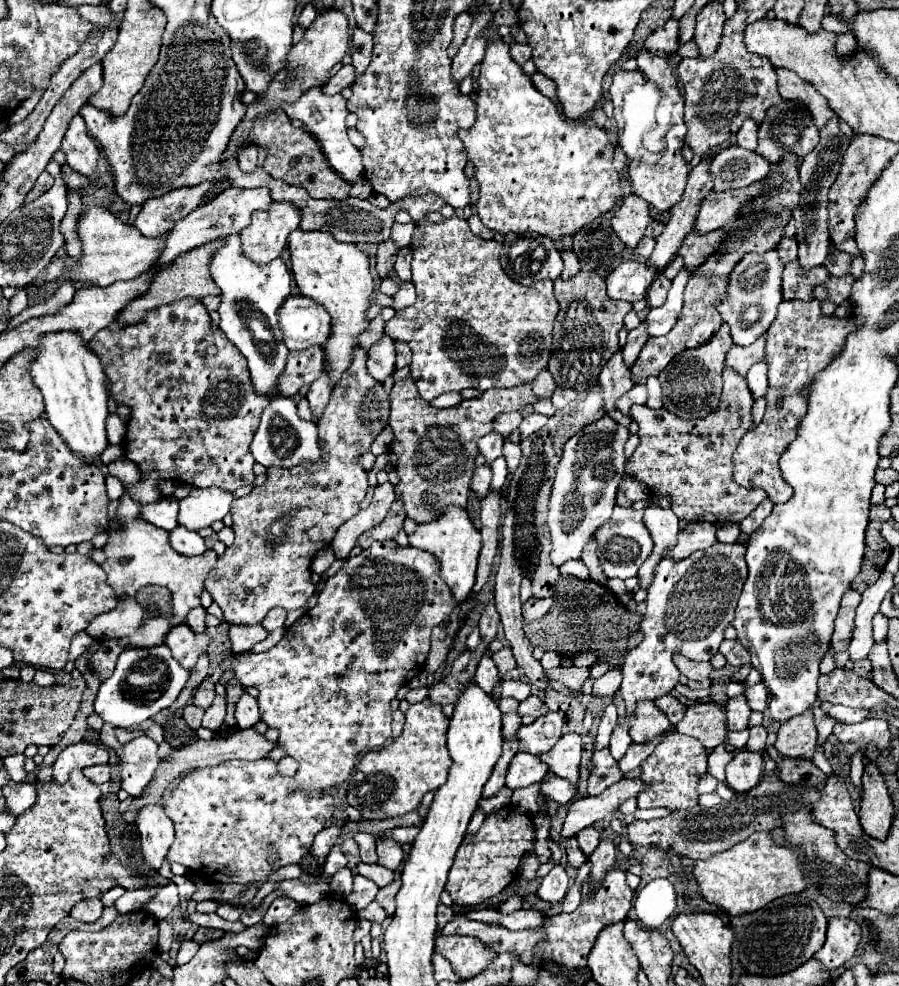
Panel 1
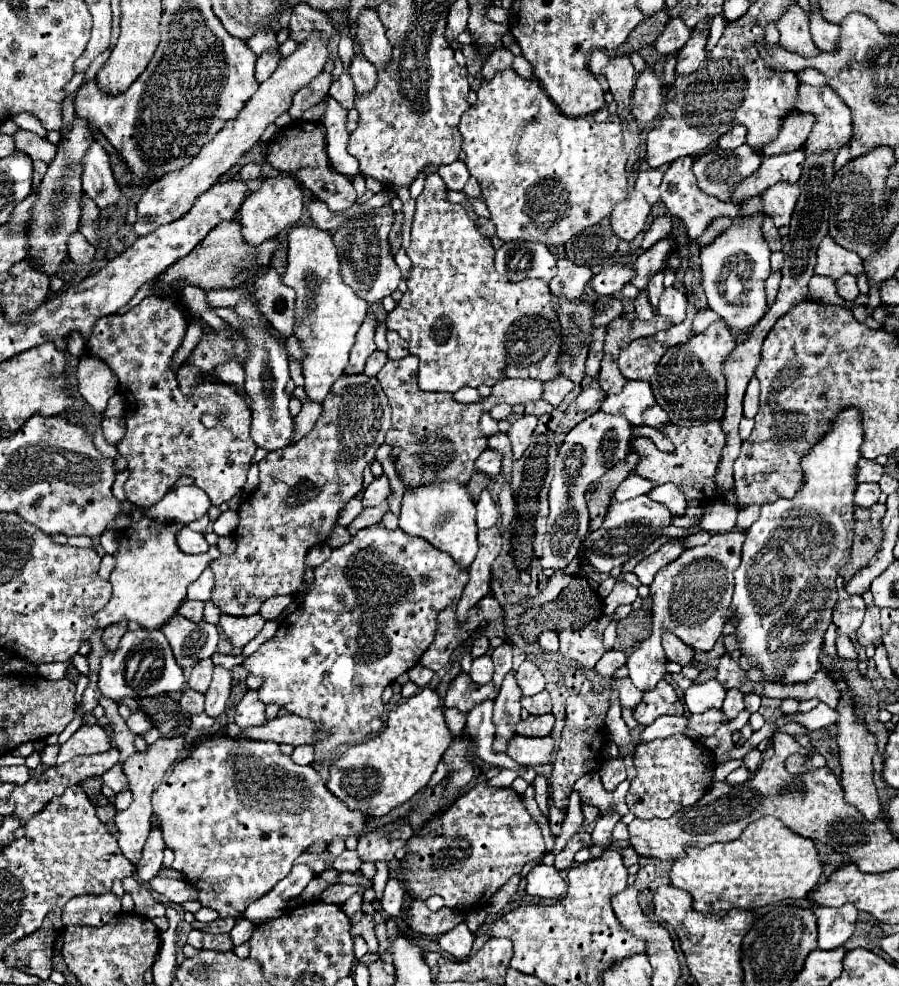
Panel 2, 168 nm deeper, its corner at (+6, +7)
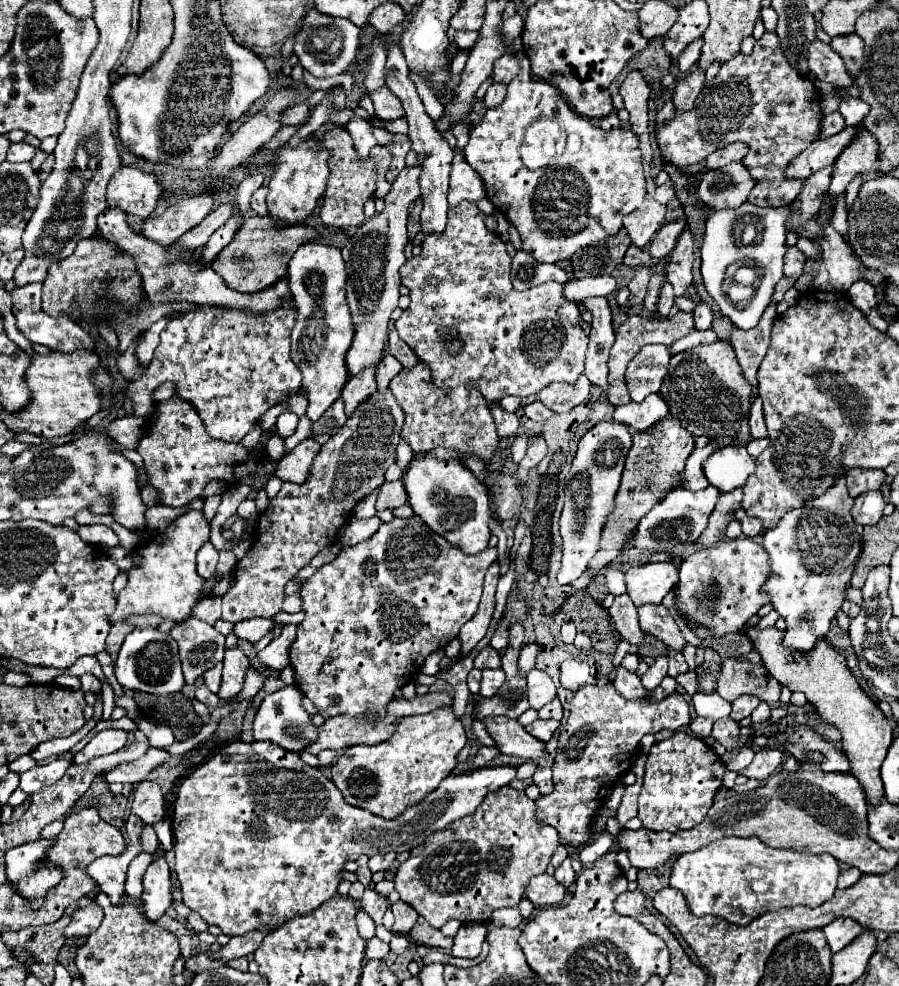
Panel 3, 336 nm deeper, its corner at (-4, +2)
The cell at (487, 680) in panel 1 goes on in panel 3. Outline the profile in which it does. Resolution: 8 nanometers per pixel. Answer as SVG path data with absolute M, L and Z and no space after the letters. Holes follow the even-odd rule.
M497 668L497 670L483 670L481 692L479 692L479 696L483 696L483 698L495 696L495 692L501 688L503 682L505 682L505 674L503 674L501 668Z

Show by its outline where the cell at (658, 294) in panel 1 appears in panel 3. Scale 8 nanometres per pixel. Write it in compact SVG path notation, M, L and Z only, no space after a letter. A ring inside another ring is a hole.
M667 282L663 288L661 288L661 294L659 294L659 302L657 302L657 314L661 316L669 316L671 308L673 308L673 290L671 290L671 284Z

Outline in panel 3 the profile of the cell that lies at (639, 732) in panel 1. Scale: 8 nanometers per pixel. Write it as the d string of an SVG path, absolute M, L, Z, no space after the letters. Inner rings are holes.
M623 666L617 668L615 678L613 678L613 686L619 690L619 694L623 694L625 698L643 698L647 694L647 690L643 690L641 680L637 674L627 672Z

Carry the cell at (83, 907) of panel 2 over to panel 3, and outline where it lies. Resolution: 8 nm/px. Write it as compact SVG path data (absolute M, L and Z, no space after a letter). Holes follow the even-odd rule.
M93 900L85 908L77 910L71 916L69 926L65 928L65 936L75 936L75 934L77 936L89 936L99 928L101 920L103 920L103 908Z

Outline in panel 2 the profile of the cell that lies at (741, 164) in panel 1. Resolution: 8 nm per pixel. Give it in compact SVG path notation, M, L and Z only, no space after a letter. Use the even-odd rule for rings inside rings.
M745 143L733 151L721 151L717 155L715 151L709 151L699 155L693 163L693 173L697 177L697 185L707 195L717 197L719 201L729 201L729 187L755 173L759 165L761 155Z

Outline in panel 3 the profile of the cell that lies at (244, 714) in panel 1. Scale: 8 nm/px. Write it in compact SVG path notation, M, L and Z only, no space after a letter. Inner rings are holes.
M295 684L269 694L263 700L263 704L253 720L253 738L275 742L283 750L305 752L307 746L311 746L317 740L317 726L311 722L311 716L309 716L309 712L305 712L301 700L303 700L303 692Z

